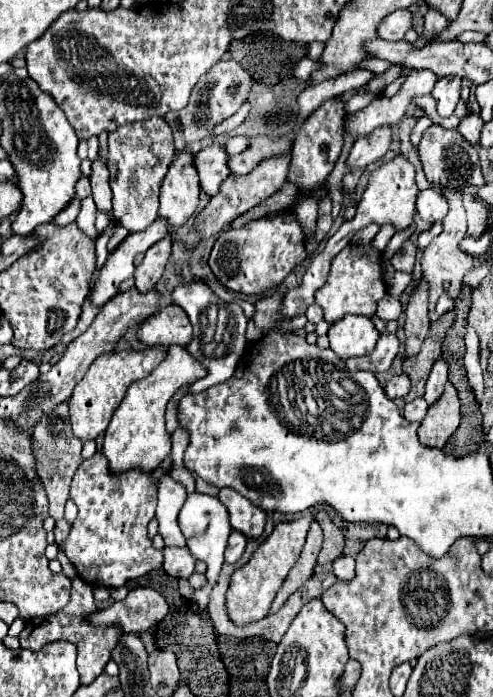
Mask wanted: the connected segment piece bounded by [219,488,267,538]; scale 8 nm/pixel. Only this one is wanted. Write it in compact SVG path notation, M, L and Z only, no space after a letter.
M221 488L219 500L227 506L231 516L231 528L239 530L247 538L259 538L265 526L267 512L259 510L255 504L251 504L247 498L243 498L239 492L231 488Z

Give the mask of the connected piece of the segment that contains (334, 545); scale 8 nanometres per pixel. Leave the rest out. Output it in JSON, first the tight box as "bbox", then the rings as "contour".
{"bbox":[315,508,345,566],"contour":[[[317,508],[315,518],[319,520],[319,524],[321,524],[321,528],[323,528],[323,536],[325,536],[323,548],[321,548],[319,558],[317,558],[317,564],[321,566],[321,564],[329,564],[329,562],[333,562],[335,558],[341,556],[343,546],[345,546],[345,534],[343,534],[341,528],[337,528],[337,526],[333,524],[333,520],[331,520],[331,516],[327,514],[325,508]]]}

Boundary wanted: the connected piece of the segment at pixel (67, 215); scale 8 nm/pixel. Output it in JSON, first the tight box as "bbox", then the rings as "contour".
{"bbox":[53,198,79,226],"contour":[[[73,198],[73,200],[59,212],[59,216],[53,218],[53,224],[57,224],[57,226],[67,226],[67,224],[75,222],[77,214],[79,214],[79,198]]]}

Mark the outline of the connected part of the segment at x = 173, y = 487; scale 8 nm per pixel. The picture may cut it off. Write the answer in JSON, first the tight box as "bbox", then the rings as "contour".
{"bbox":[157,474,187,546],"contour":[[[163,474],[157,482],[157,522],[159,534],[165,540],[165,546],[185,546],[185,538],[177,526],[177,514],[187,498],[185,488],[175,482],[169,474]]]}

